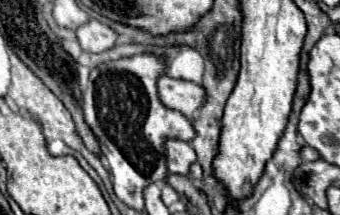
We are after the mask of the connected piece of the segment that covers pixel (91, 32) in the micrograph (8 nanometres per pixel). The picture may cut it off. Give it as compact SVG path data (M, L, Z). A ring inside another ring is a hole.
M90 19L88 23L84 23L76 31L76 35L78 35L80 47L90 53L102 53L102 51L114 47L114 43L118 41L118 33L98 19Z

